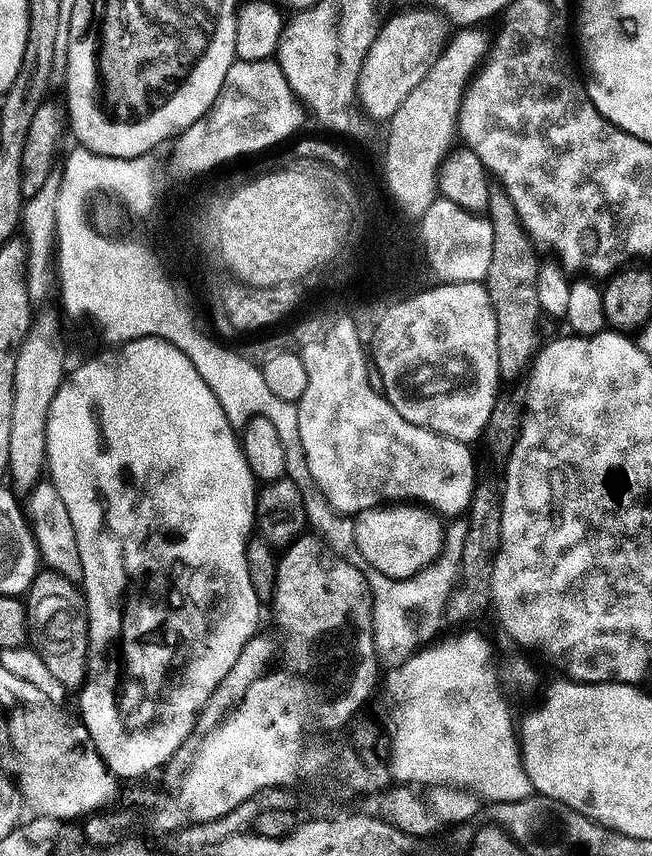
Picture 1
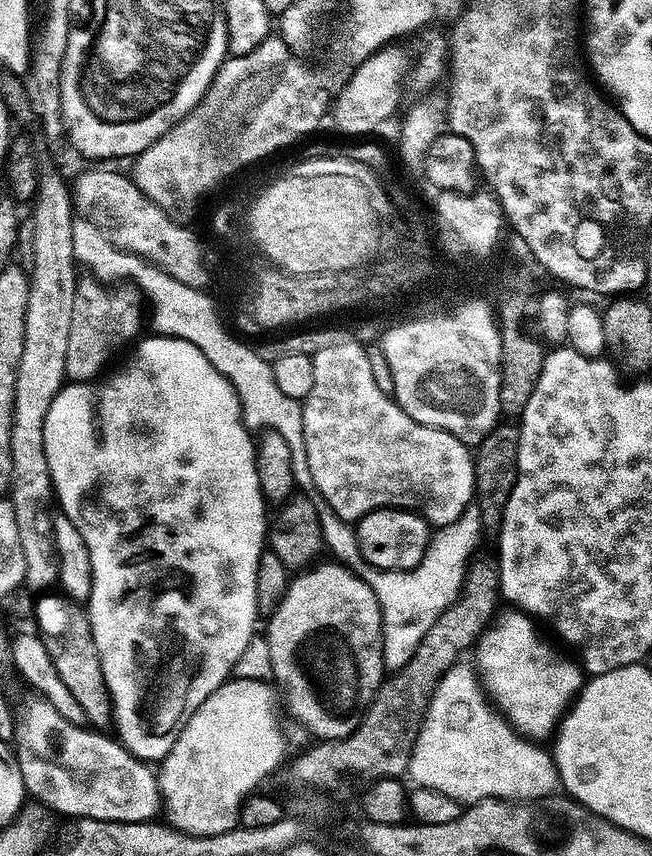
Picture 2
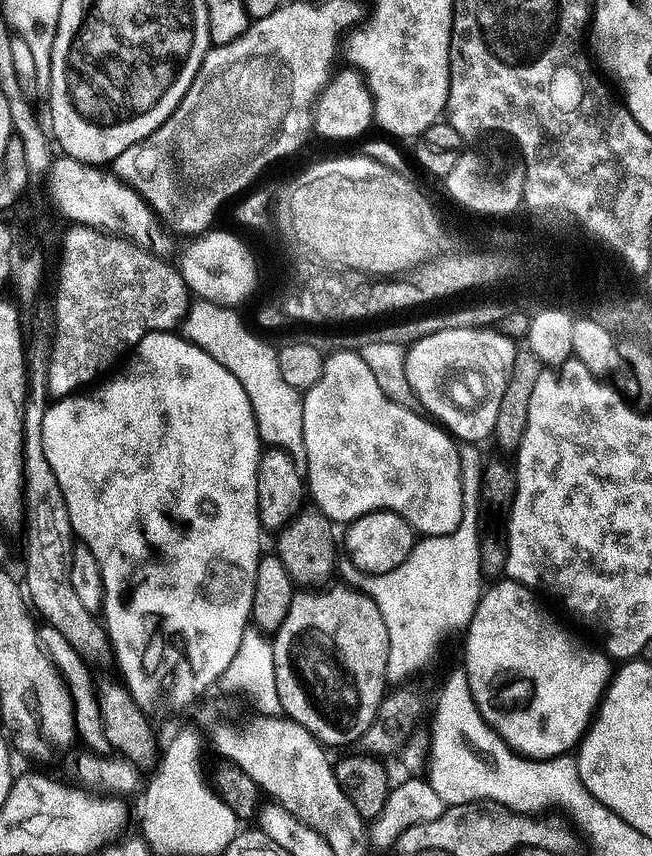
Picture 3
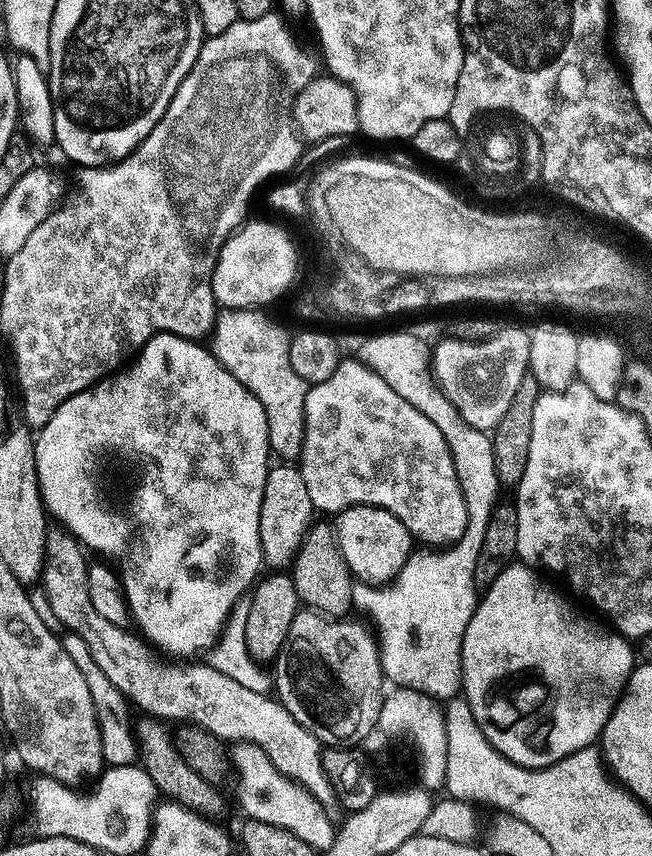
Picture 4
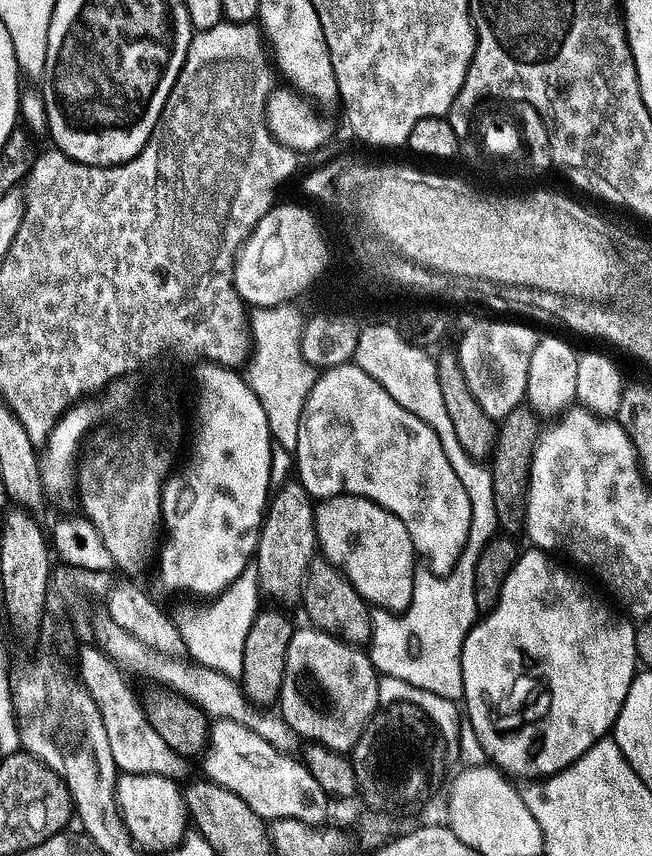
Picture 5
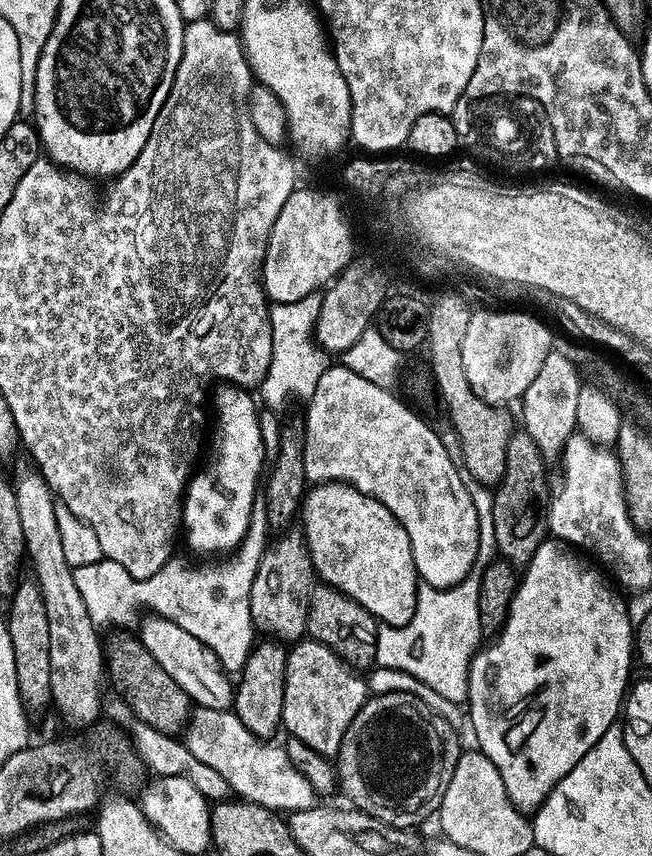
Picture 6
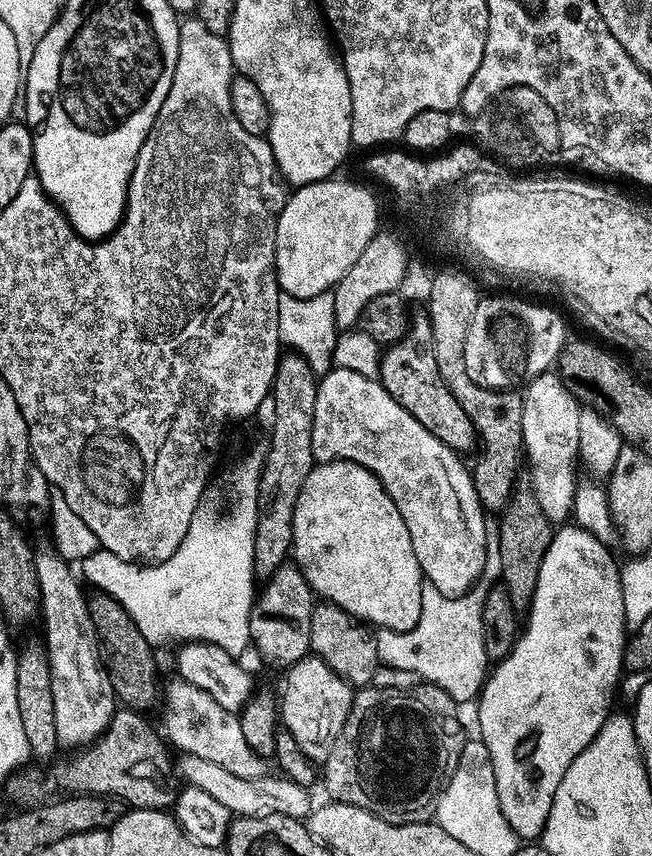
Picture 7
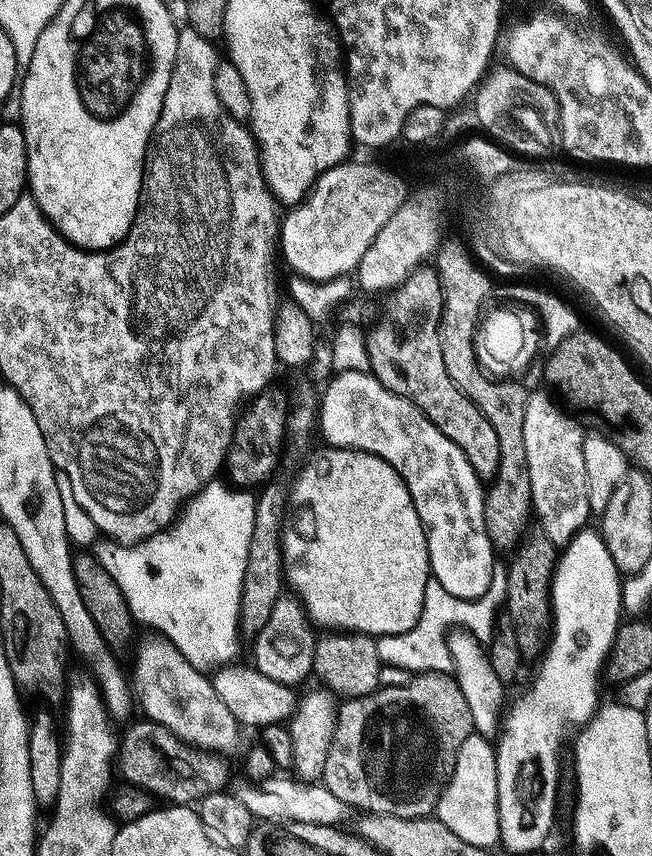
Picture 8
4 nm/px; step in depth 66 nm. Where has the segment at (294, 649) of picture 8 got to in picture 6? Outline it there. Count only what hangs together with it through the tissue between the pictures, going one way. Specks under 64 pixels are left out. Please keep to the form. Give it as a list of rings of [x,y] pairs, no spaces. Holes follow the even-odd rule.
[[[288,530],[283,533],[280,537],[281,540],[271,545],[268,548],[265,556],[262,558],[261,565],[258,566],[257,577],[254,578],[254,586],[250,595],[250,614],[253,615],[253,622],[255,624],[255,631],[257,633],[262,634],[265,632],[265,637],[271,638],[273,641],[279,642],[284,646],[292,646],[297,642],[303,641],[305,637],[308,636],[308,615],[310,614],[310,598],[312,597],[312,589],[314,585],[317,583],[318,577],[316,574],[316,567],[312,564],[312,559],[310,558],[310,554],[308,553],[308,542],[304,539],[303,531],[296,530]]]

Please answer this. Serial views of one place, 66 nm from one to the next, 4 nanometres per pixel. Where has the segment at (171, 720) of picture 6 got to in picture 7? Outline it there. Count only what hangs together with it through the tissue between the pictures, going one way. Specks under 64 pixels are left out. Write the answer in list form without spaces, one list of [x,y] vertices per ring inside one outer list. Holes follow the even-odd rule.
[[[103,594],[88,600],[88,612],[100,645],[100,659],[108,671],[110,682],[116,691],[116,699],[125,709],[141,714],[151,713],[151,708],[162,700],[162,683],[156,673],[154,647],[139,632],[134,618],[116,600]]]

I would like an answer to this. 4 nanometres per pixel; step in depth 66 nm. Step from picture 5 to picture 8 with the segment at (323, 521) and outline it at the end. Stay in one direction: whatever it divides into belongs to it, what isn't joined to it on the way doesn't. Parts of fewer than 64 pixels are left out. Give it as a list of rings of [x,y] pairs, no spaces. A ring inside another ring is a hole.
[[[345,448],[324,450],[324,453],[317,460],[309,459],[300,469],[302,470],[300,477],[296,480],[296,485],[294,482],[290,488],[290,515],[282,528],[282,543],[284,579],[287,587],[289,589],[292,587],[297,592],[293,593],[298,597],[300,603],[308,609],[308,619],[320,630],[343,630],[348,634],[377,638],[404,636],[410,630],[414,630],[414,626],[418,626],[422,616],[428,581],[432,579],[432,567],[430,566],[424,527],[418,518],[418,512],[412,501],[410,490],[404,485],[404,479],[387,462],[377,456],[365,452],[346,450]]]

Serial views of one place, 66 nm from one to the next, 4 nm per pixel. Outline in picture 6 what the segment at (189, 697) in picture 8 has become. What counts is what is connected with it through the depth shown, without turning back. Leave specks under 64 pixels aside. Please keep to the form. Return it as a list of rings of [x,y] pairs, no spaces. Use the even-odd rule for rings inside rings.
[[[197,707],[193,711],[192,719],[184,734],[186,747],[206,766],[213,768],[226,780],[231,791],[239,799],[250,804],[256,804],[260,808],[270,809],[277,814],[291,814],[294,812],[305,812],[317,807],[318,797],[310,782],[303,778],[302,774],[294,768],[290,762],[287,749],[276,747],[278,745],[257,739],[250,734],[246,726],[233,711],[216,711]]]

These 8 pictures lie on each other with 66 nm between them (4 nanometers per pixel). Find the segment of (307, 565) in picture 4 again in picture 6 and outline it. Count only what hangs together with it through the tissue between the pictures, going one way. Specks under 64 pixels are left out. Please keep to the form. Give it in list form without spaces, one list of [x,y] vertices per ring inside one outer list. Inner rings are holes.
[[[316,586],[310,598],[310,614],[308,615],[308,636],[322,646],[334,650],[338,658],[357,670],[372,670],[377,667],[378,658],[378,622],[358,602],[354,602],[346,594],[336,588]]]

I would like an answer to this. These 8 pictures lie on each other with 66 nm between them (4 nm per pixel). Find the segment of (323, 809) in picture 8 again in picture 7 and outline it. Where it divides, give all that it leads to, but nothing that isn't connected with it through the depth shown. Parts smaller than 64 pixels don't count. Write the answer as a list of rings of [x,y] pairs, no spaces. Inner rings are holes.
[[[183,755],[180,758],[180,770],[183,776],[188,780],[186,781],[191,787],[200,789],[210,797],[217,799],[222,806],[230,810],[235,817],[244,819],[246,817],[252,818],[266,818],[267,816],[286,816],[292,817],[298,821],[305,821],[310,817],[314,811],[314,803],[312,804],[310,796],[311,791],[307,788],[300,787],[291,780],[285,780],[283,778],[277,778],[272,780],[273,777],[266,777],[259,780],[244,780],[238,776],[234,776],[222,766],[218,764],[212,764],[212,762],[206,762],[198,757],[192,757]]]

